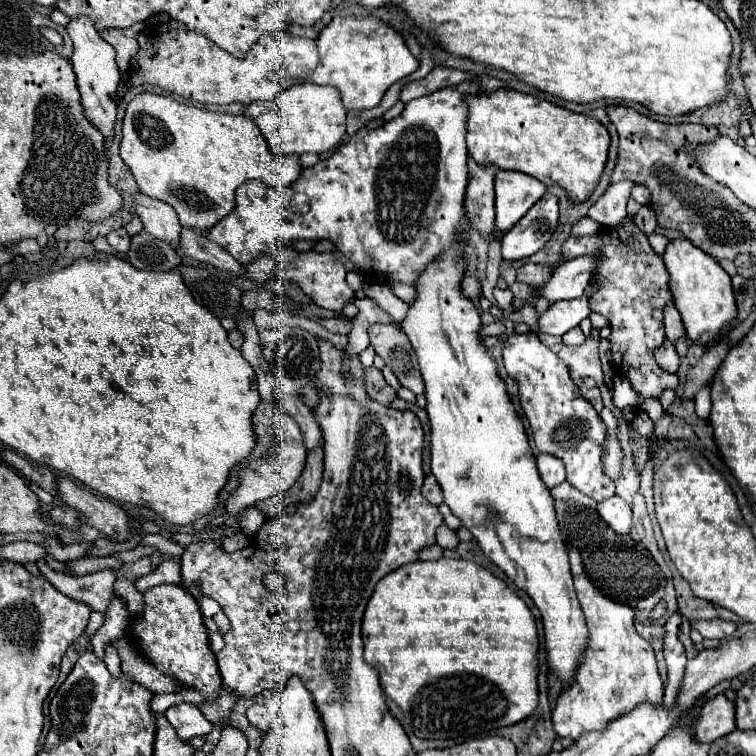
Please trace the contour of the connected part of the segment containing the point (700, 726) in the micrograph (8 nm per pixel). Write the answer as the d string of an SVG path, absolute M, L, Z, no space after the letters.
M716 695L702 707L694 737L700 743L714 743L718 737L724 737L734 729L734 705L724 695Z

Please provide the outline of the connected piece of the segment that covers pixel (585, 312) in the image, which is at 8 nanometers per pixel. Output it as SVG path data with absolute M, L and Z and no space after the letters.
M592 277L588 287L586 287L586 291L584 291L584 295L580 299L554 303L544 315L540 315L538 325L540 325L542 333L564 335L572 327L576 327L582 319L586 319L590 315L588 295L592 295L592 291L596 291L596 287L598 287L598 281L596 281L596 277Z

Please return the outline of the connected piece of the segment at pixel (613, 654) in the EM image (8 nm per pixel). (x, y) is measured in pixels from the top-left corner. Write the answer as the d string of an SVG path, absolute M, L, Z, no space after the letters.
M570 555L576 595L588 625L588 647L580 659L574 681L566 685L552 713L554 731L572 741L584 731L604 729L612 719L632 711L640 703L662 703L664 683L658 673L658 663L650 641L634 629L634 609L600 595L598 587L588 579L580 555Z

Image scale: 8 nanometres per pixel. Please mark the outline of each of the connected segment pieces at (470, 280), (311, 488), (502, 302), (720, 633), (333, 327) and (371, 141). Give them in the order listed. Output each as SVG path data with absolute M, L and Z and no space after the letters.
M466 277L464 283L462 283L462 291L466 293L466 297L470 297L470 299L476 301L476 299L482 295L482 285L480 285L478 279L474 279L474 277Z
M320 447L316 451L308 453L306 467L304 467L300 479L288 491L294 503L310 503L310 499L316 495L316 491L322 483L322 459L324 459L324 451Z
M494 289L494 297L496 297L496 301L498 301L500 309L514 311L514 307L512 307L514 295L512 295L512 291L510 291L510 289L506 289L506 291L502 291L502 289Z
M710 619L710 621L696 621L692 623L694 629L698 629L706 639L730 639L736 631L734 621L726 619Z
M326 319L320 325L324 325L332 333L340 333L340 335L348 335L350 329L352 329L352 323L344 321L344 319Z
M464 81L456 87L446 87L428 97L410 101L396 119L376 129L362 127L328 159L320 159L314 167L304 169L286 189L274 189L260 181L240 185L236 189L234 211L208 231L208 239L224 247L242 265L254 261L262 253L276 251L278 243L290 247L296 239L332 239L336 249L364 271L364 277L414 285L424 267L446 247L456 243L460 233L458 223L464 215L468 183L464 99L476 93L482 93L480 83Z

